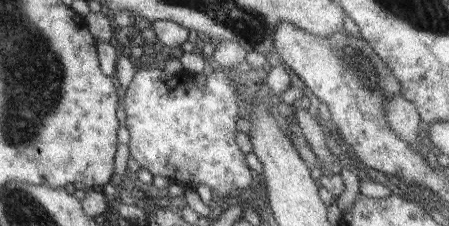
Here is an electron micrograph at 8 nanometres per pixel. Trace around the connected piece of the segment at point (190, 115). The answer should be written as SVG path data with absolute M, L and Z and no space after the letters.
M150 66L136 69L131 82L125 89L124 115L125 126L129 131L129 156L146 168L152 176L165 177L171 183L182 185L185 189L195 190L200 185L206 185L210 189L210 198L221 203L230 200L230 192L236 189L244 201L245 193L252 183L251 173L244 154L240 152L234 142L236 135L236 120L238 119L238 101L236 93L240 91L247 94L244 85L229 72L206 73L201 79L192 81L186 70L169 76L162 68Z

